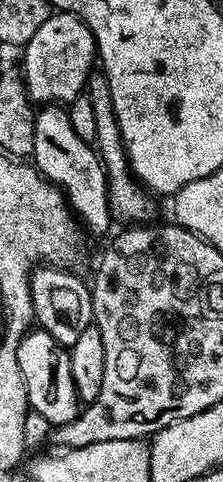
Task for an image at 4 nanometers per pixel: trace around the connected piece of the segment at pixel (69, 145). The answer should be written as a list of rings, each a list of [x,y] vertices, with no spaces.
[[[49,103],[35,113],[35,139],[33,140],[32,164],[64,192],[80,224],[93,233],[105,233],[111,222],[109,208],[109,184],[105,178],[105,166],[94,146],[75,135],[71,127],[68,108]]]

